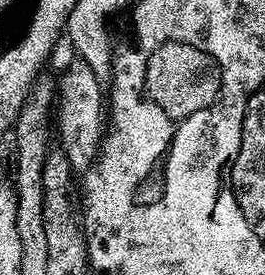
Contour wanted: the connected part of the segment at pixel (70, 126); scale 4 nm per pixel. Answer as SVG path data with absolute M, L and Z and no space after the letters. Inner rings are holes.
M75 61L58 79L58 111L60 107L59 150L70 160L73 168L87 169L100 154L102 132L106 127L106 95L100 92L101 80L83 61Z

